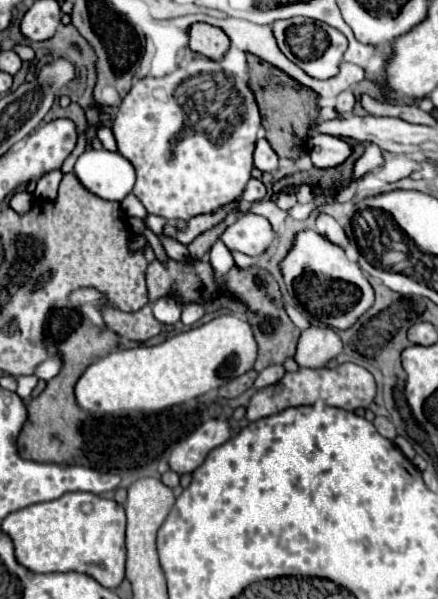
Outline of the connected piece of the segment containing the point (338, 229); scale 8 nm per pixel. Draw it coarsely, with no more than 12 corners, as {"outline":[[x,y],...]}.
{"outline":[[325,213],[317,217],[317,231],[331,243],[345,247],[343,227]]}

